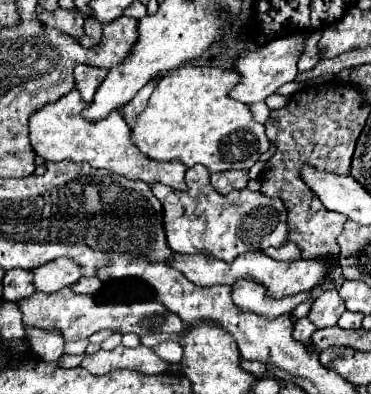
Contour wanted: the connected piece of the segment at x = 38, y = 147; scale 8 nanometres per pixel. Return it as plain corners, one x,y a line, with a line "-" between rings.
72,90
68,96
62,96
60,100
44,106
36,114
30,116
30,142
38,156
42,156
46,162
60,162
60,160
74,160
74,162
86,162
92,168
106,168
110,172
116,172
120,176
126,176
130,180
142,180
146,184
166,184
174,190
184,190
184,174
186,166
180,162
168,162
160,164
154,160
148,160
136,152
136,146
130,140
130,128
124,122
120,112
112,112
108,118
88,124
80,114
88,106
80,98
76,90

